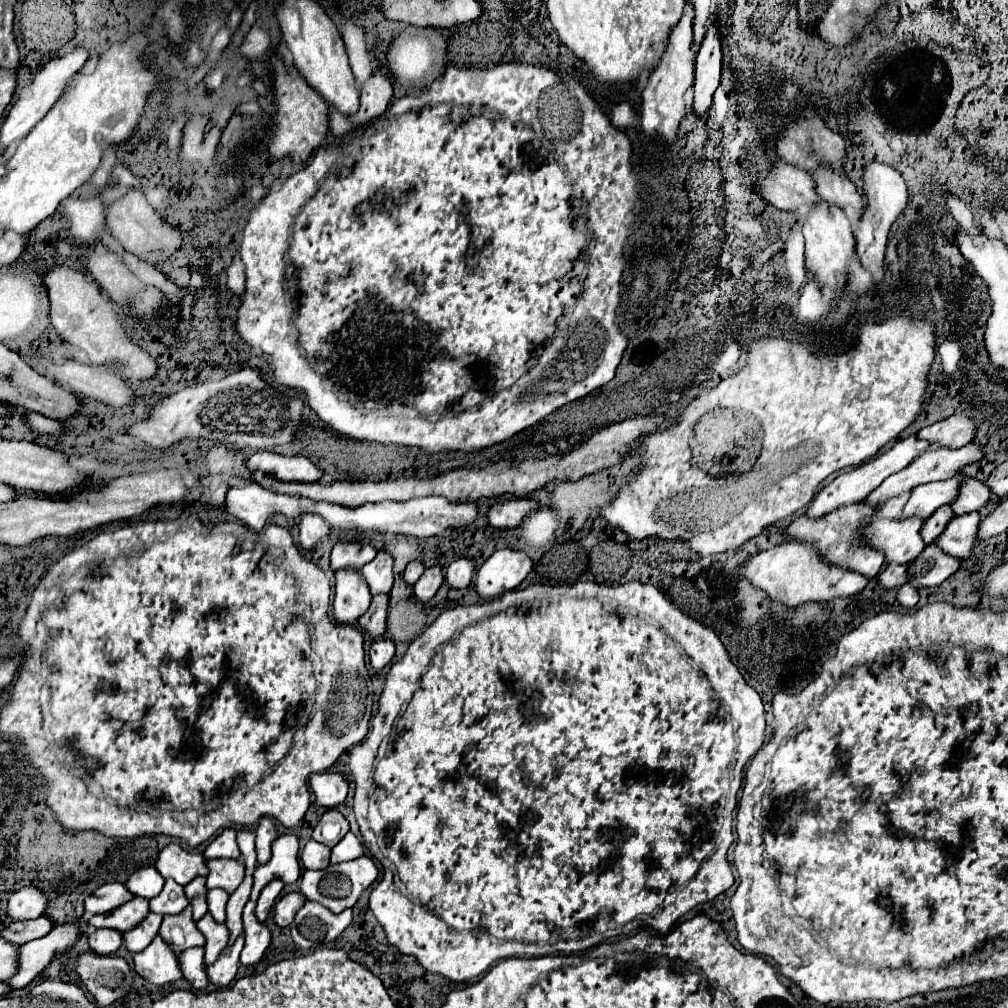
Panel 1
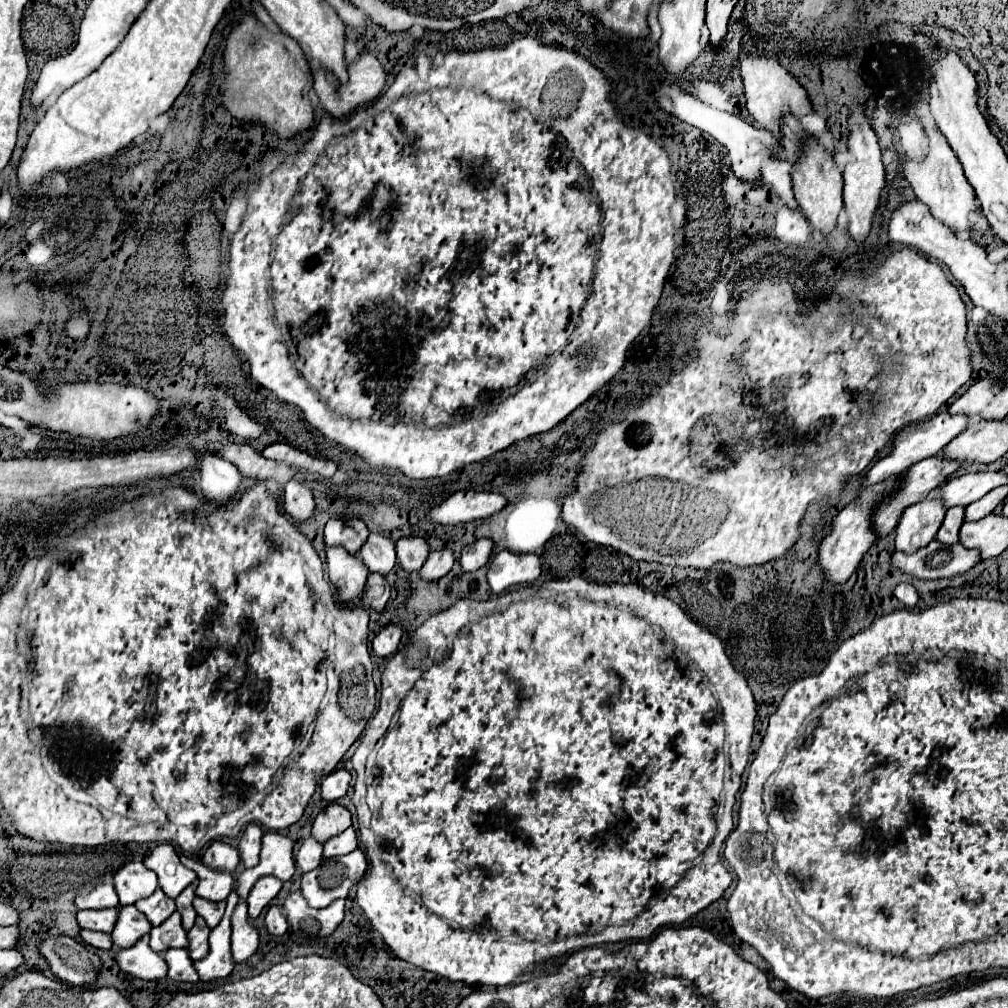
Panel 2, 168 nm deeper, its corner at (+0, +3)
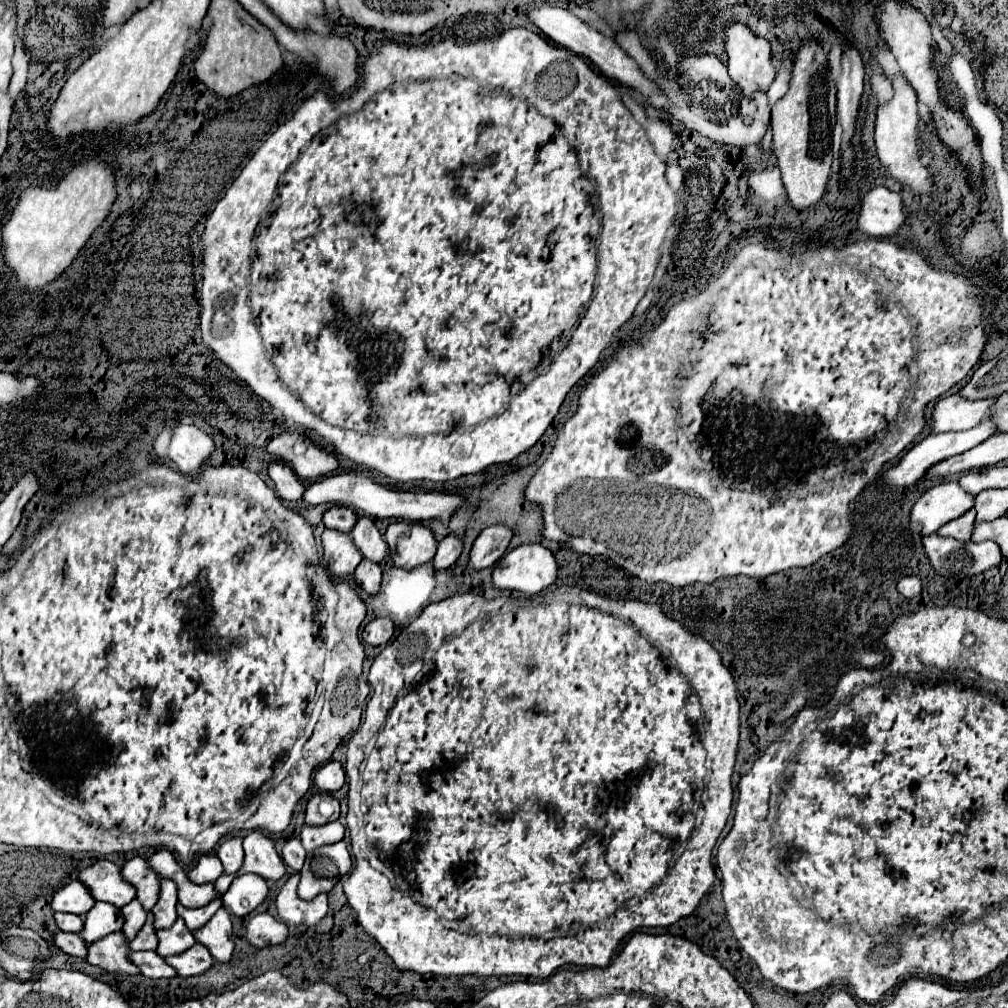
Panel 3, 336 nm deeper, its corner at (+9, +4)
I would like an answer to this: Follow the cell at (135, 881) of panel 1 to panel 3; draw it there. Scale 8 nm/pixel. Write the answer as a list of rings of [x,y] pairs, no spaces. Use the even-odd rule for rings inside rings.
[[[96,861],[78,873],[78,881],[88,887],[94,901],[104,901],[114,907],[124,907],[136,897],[136,889],[120,875],[120,867],[110,861]]]

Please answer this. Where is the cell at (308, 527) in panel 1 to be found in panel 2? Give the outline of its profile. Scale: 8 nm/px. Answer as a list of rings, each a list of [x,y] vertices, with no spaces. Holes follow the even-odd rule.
[[[291,480],[285,486],[285,494],[283,494],[283,508],[285,512],[297,520],[297,522],[305,522],[313,516],[315,512],[315,500],[313,500],[313,492],[299,484],[297,480]]]

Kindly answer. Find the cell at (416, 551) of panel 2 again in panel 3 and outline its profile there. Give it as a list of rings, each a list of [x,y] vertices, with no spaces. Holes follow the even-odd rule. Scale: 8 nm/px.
[[[394,521],[388,525],[384,539],[388,543],[392,561],[398,567],[412,569],[434,559],[436,539],[422,523]]]

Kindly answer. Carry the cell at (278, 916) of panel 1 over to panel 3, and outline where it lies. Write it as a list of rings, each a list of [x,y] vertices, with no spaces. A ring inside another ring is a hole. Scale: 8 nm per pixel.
[[[260,913],[248,921],[246,939],[256,949],[282,945],[288,939],[288,927],[282,921],[274,919],[270,913]]]

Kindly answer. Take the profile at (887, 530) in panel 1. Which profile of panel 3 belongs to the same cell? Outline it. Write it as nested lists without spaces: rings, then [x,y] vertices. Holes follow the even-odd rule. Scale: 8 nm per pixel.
[[[948,481],[926,491],[912,507],[910,519],[922,523],[922,535],[938,531],[944,523],[964,515],[974,507],[974,495],[964,491],[958,481]]]

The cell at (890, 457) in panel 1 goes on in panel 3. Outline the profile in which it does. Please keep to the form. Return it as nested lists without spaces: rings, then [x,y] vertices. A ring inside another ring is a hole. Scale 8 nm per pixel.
[[[948,395],[940,399],[932,413],[932,425],[934,433],[944,431],[966,431],[976,427],[990,411],[990,407],[996,403],[994,399],[966,399],[962,395]]]

